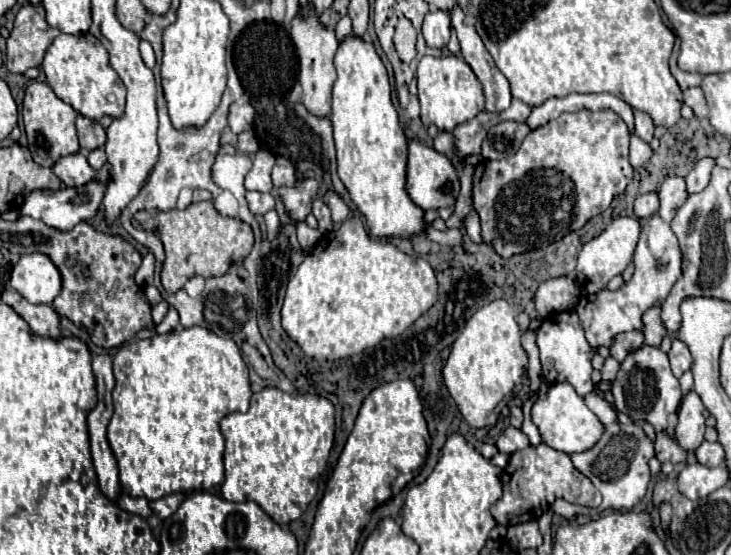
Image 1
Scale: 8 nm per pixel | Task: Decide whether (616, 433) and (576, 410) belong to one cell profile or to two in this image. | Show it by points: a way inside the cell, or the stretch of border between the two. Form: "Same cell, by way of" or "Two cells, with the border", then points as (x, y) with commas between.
Two cells, with the border (570, 456), (592, 449), (601, 440), (602, 434), (605, 433), (606, 429), (597, 415), (587, 407), (584, 398)

